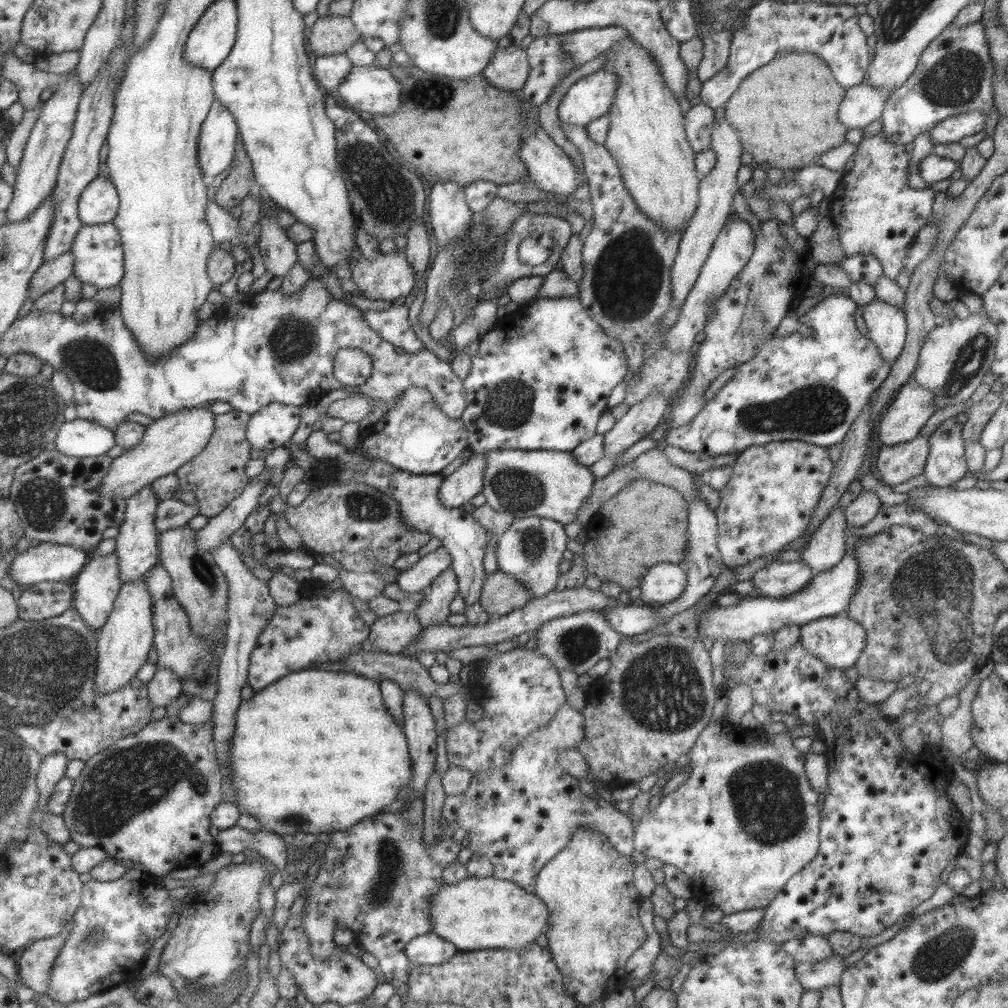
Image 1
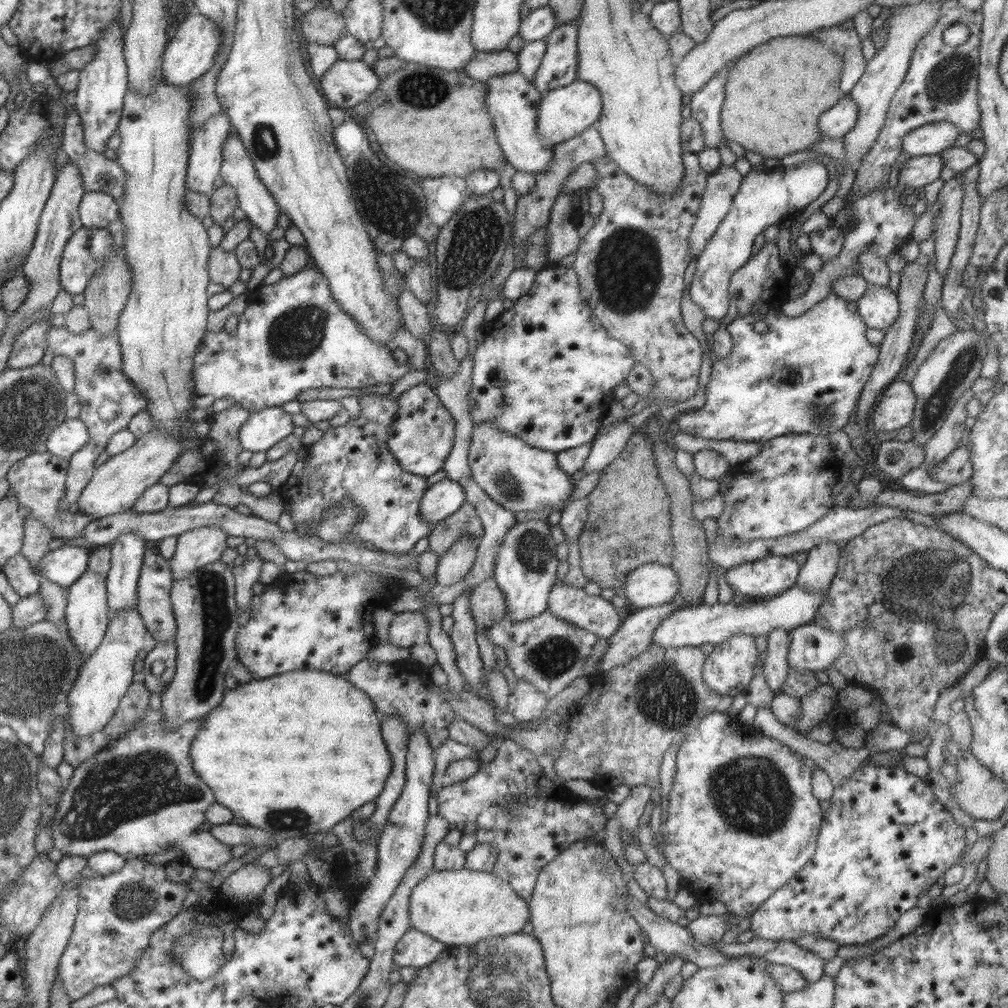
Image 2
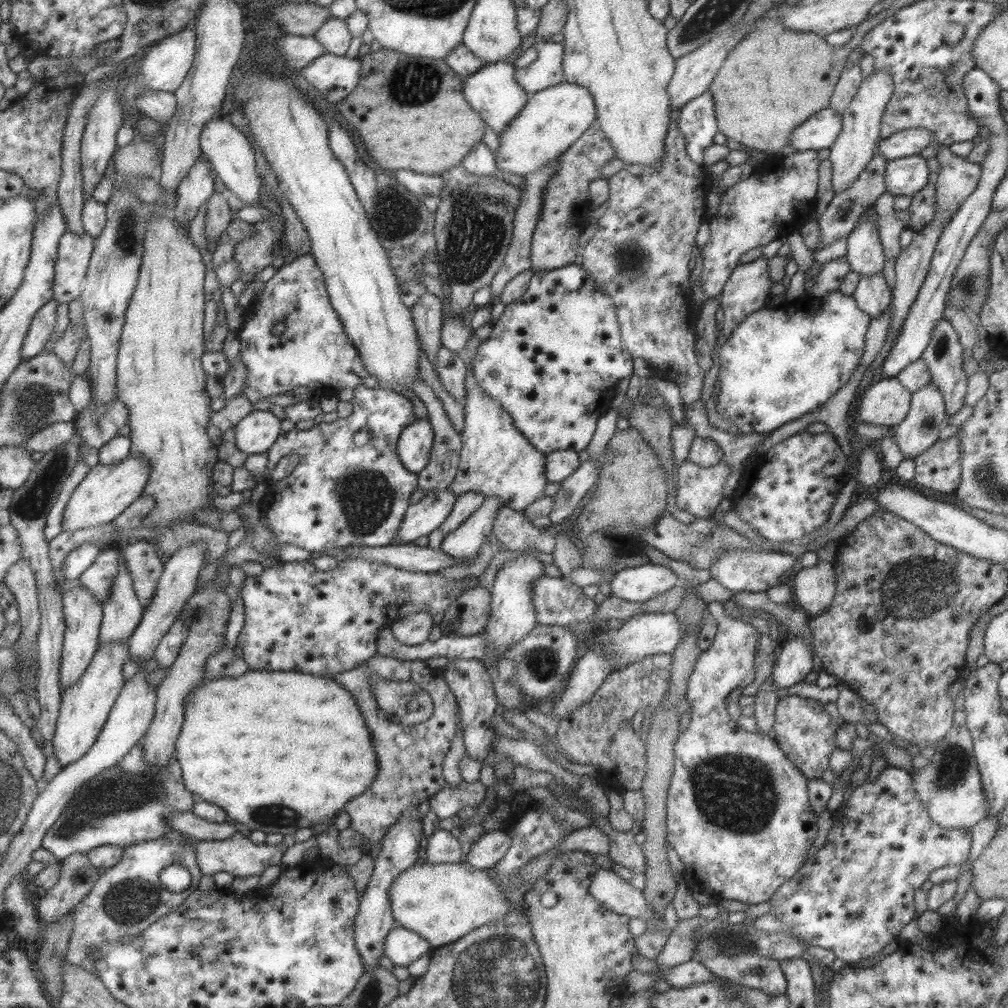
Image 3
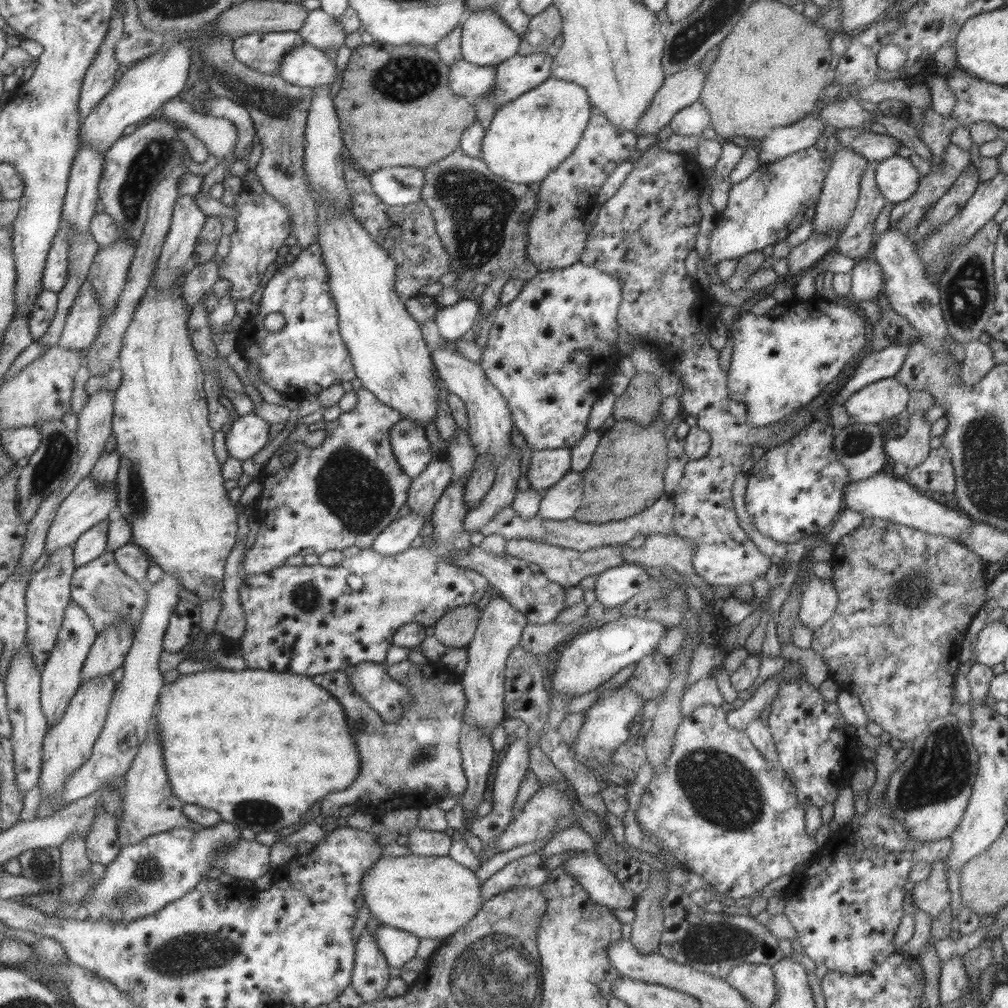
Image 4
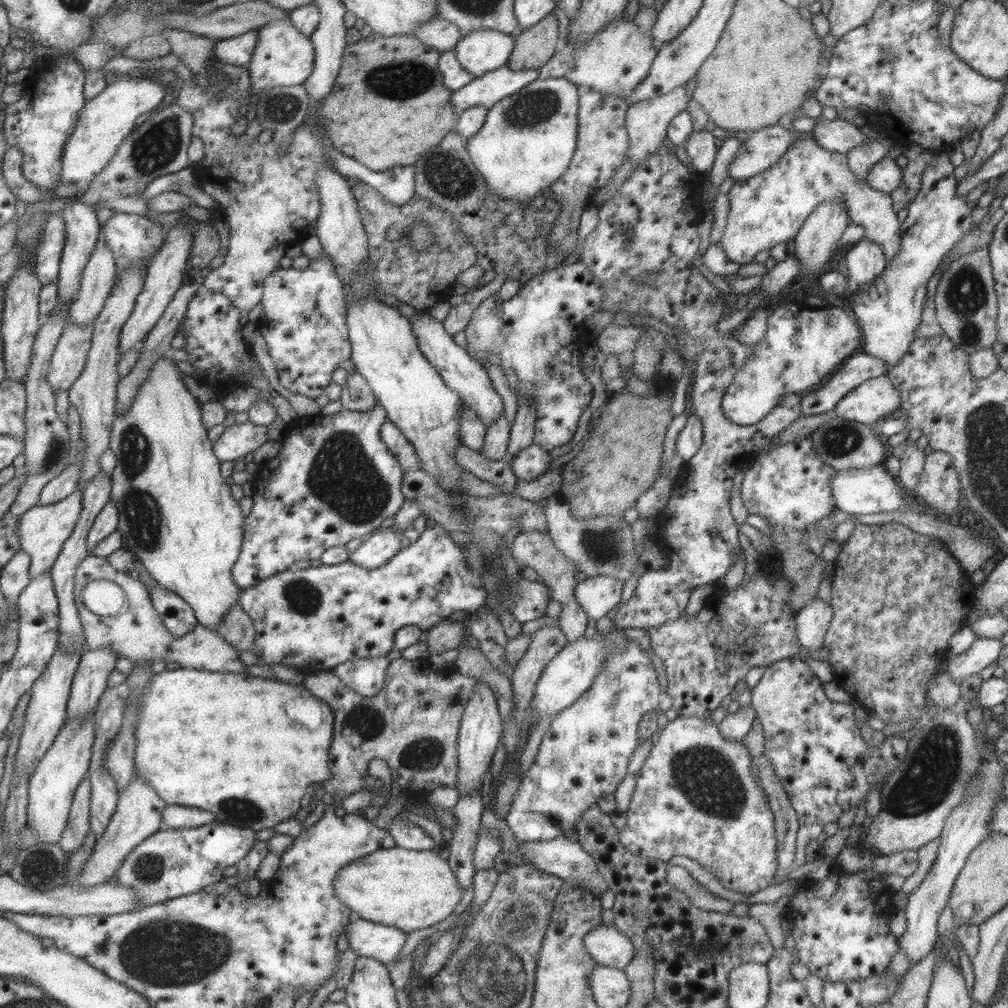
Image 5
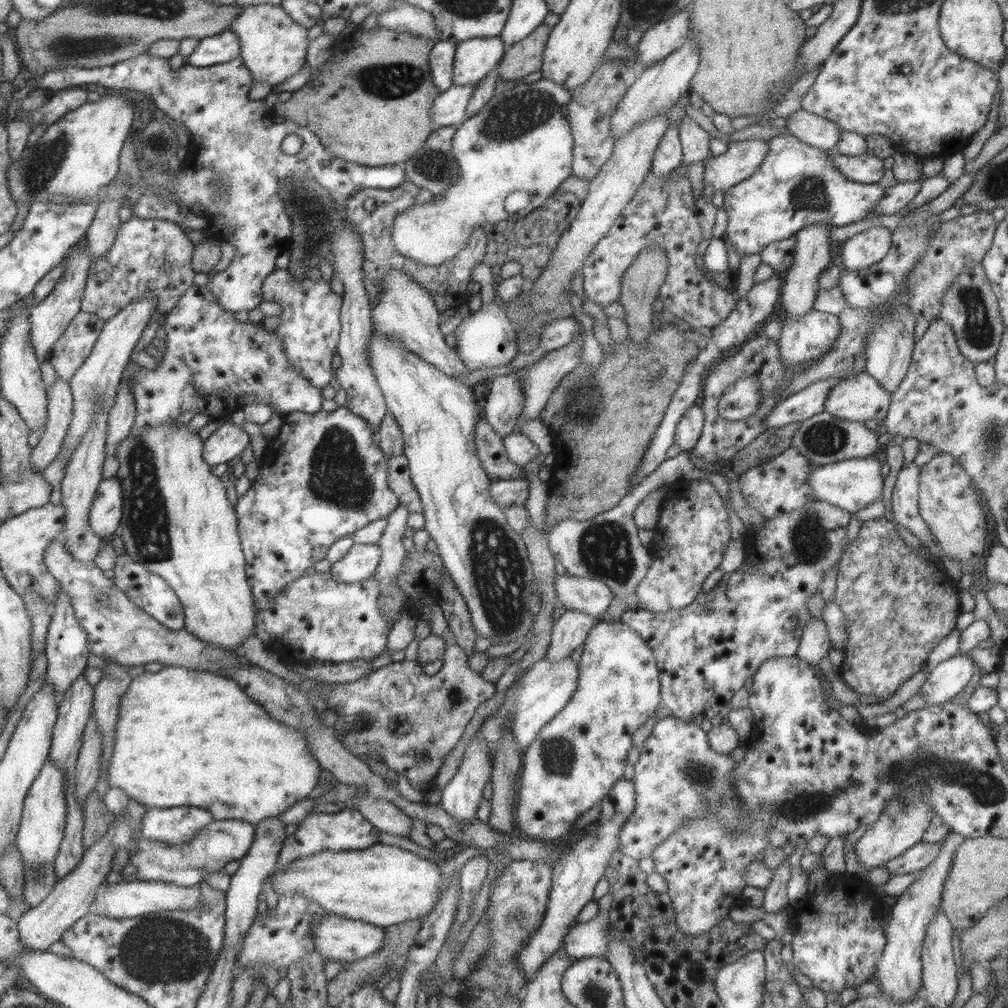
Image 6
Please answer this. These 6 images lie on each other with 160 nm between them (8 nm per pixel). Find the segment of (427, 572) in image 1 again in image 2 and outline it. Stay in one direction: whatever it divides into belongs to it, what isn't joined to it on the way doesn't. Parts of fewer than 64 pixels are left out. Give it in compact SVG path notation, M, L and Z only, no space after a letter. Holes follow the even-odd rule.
M465 501L453 514L434 523L427 539L428 550L435 554L437 560L451 548L451 544L461 537L461 534L473 535L475 538L483 534L483 526L475 509Z

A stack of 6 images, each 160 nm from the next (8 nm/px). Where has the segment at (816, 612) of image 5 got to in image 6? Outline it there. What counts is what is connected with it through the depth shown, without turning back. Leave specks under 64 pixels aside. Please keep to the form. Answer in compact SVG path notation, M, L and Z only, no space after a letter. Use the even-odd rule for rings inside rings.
M821 618L809 619L798 642L796 655L809 665L826 663L830 640L825 623Z

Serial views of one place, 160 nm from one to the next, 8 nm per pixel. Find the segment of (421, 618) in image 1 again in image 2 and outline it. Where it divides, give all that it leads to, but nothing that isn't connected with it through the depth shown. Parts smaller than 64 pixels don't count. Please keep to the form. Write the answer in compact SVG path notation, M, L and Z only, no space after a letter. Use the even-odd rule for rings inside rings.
M466 534L451 544L451 548L437 562L436 584L455 585L467 575L475 561L478 539Z

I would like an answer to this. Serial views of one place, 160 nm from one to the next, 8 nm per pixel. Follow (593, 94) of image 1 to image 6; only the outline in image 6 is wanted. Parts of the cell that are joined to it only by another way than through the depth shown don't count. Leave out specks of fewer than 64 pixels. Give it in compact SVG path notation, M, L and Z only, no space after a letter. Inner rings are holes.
M545 79L533 83L515 82L497 88L489 102L485 103L477 114L466 117L451 137L450 153L456 160L459 180L456 180L455 176L451 180L453 184L441 196L434 195L431 202L415 204L395 215L391 223L391 238L395 250L401 256L419 264L439 266L451 260L466 246L473 228L482 228L484 222L494 224L506 220L514 221L543 205L570 174L574 142L567 123L566 106L571 97L572 94L567 89ZM515 191L529 194L531 200L520 211L507 213L503 209L504 200Z

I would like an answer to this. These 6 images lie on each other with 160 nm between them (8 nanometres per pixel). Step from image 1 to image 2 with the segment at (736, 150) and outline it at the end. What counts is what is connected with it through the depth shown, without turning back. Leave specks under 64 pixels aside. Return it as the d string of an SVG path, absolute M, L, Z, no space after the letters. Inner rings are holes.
M720 165L706 178L697 218L690 234L690 257L695 260L711 238L718 222L727 214L742 176L732 165Z

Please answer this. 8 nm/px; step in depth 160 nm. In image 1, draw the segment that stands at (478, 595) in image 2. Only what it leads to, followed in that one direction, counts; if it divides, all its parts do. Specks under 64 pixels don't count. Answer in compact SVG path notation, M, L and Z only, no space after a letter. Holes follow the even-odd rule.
M497 570L484 576L478 604L492 619L522 608L529 600L533 600L533 597L526 586Z

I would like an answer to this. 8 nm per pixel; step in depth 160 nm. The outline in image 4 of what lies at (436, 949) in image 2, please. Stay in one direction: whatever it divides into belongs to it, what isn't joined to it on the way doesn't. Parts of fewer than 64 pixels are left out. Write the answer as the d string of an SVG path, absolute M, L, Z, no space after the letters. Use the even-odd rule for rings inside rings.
M381 925L373 932L376 947L383 953L386 963L393 968L401 969L402 966L415 956L418 938L393 928Z

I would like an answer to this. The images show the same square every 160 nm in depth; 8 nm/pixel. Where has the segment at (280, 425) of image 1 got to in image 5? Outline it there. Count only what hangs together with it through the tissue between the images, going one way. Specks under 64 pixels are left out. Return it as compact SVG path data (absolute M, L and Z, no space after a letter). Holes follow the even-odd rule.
M252 422L234 423L225 427L219 438L212 442L212 451L219 462L240 463L258 446L268 441L267 426Z

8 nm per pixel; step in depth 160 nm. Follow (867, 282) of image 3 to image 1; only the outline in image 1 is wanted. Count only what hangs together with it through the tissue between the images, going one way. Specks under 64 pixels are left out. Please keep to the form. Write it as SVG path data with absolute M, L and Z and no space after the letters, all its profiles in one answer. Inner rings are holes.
M875 296L863 305L861 316L868 330L866 337L879 349L881 358L891 364L904 345L904 309L887 304Z

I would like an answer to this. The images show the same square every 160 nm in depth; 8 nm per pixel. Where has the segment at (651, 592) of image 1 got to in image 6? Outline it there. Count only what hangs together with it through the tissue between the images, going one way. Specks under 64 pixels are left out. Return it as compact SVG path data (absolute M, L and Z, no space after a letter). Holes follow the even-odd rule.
M555 576L555 595L564 611L578 611L585 617L601 619L614 594L605 584L581 576Z

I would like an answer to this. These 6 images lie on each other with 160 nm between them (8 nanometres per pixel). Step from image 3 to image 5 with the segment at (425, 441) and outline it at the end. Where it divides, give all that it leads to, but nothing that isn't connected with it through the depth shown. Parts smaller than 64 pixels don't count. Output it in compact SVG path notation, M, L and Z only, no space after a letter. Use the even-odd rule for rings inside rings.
M385 419L385 422L380 424L379 434L389 452L398 460L403 473L420 468L413 447L392 422Z

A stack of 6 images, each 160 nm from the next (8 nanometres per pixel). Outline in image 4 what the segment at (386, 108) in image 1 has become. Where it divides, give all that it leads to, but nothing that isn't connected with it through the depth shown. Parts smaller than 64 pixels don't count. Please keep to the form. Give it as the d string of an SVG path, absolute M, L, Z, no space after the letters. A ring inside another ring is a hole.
M303 41L283 53L277 77L295 86L315 89L317 86L331 86L337 72L335 63L329 61L322 50Z

